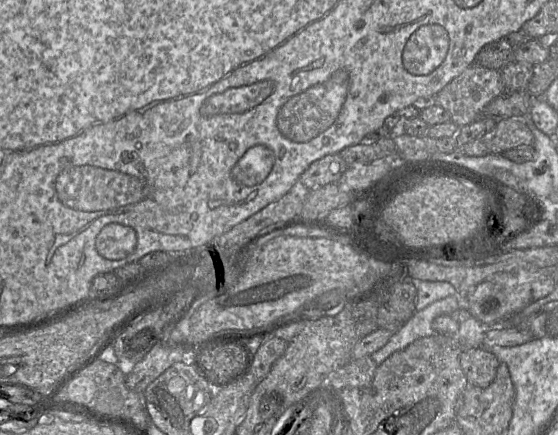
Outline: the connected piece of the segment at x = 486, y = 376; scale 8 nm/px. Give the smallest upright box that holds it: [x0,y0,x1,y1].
[459,347,499,388]

